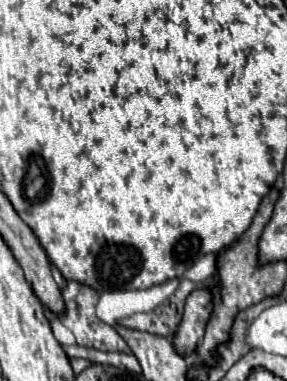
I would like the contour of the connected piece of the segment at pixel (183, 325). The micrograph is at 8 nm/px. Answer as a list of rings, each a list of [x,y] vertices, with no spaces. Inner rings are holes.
[[[196,289],[190,293],[182,321],[174,333],[174,349],[176,353],[192,353],[204,335],[206,321],[212,313],[212,295],[206,289]]]

